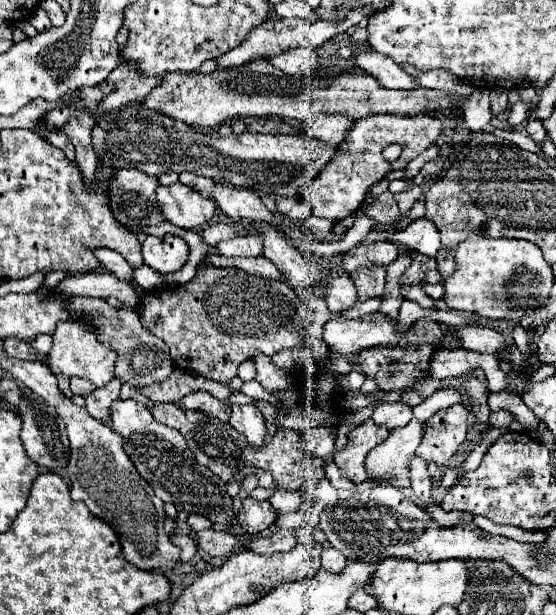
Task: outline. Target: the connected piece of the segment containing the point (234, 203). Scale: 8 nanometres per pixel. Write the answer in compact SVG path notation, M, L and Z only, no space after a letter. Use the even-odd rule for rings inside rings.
M180 173L180 183L196 189L206 199L214 201L230 219L236 221L250 221L250 223L266 223L266 225L284 225L288 219L280 213L270 213L260 197L252 189L238 189L230 185L214 183L208 177L192 175L192 173Z

